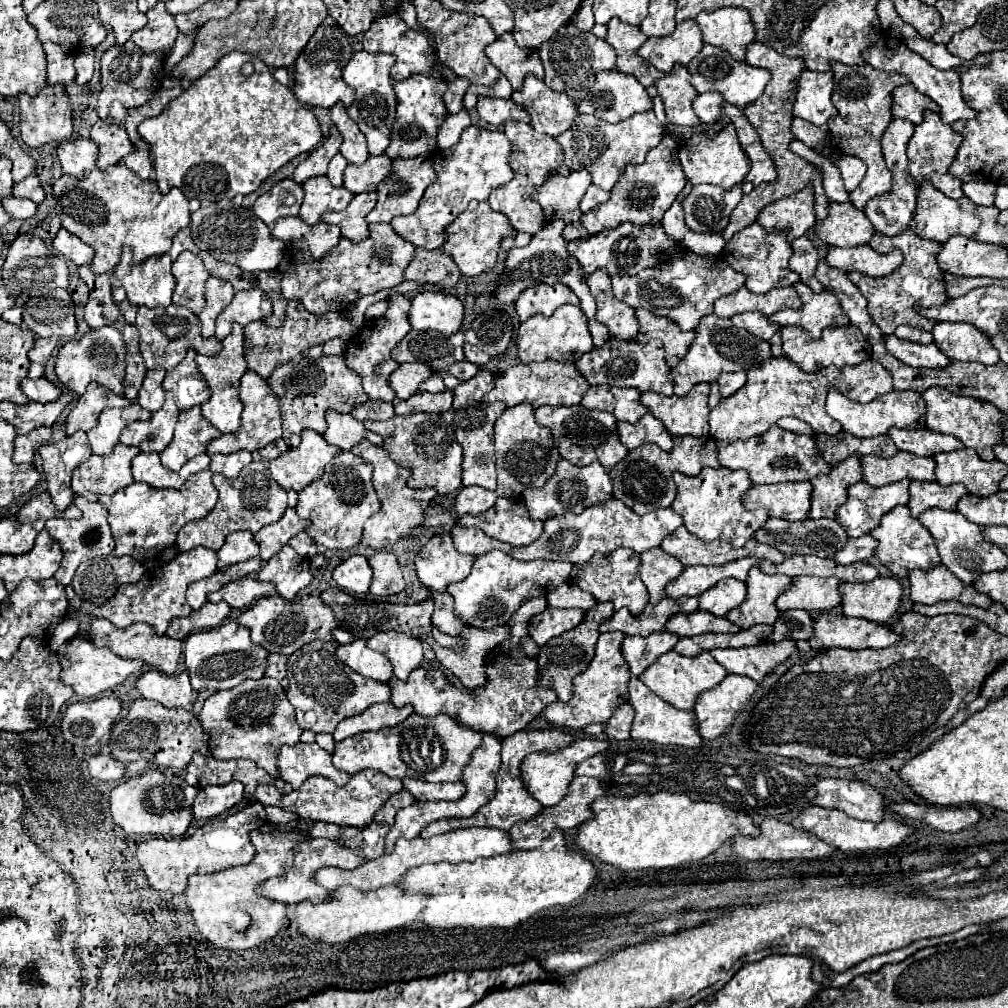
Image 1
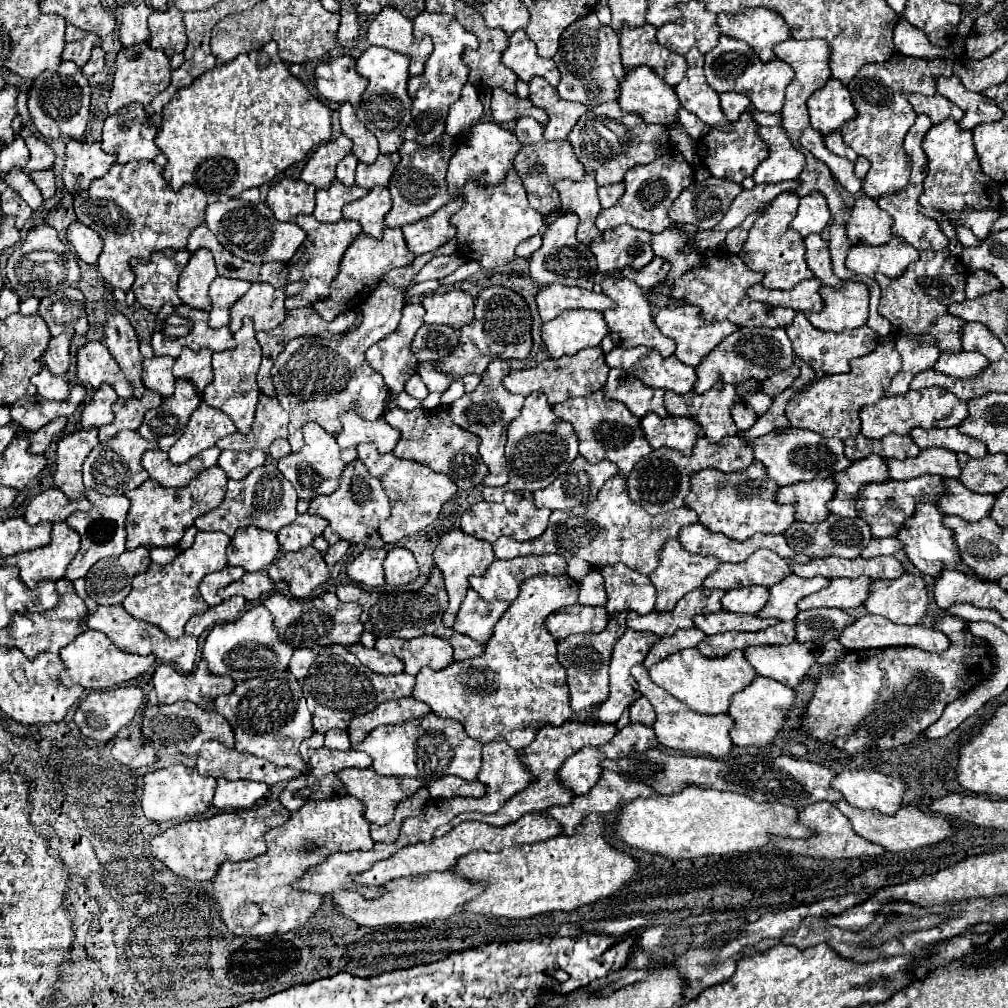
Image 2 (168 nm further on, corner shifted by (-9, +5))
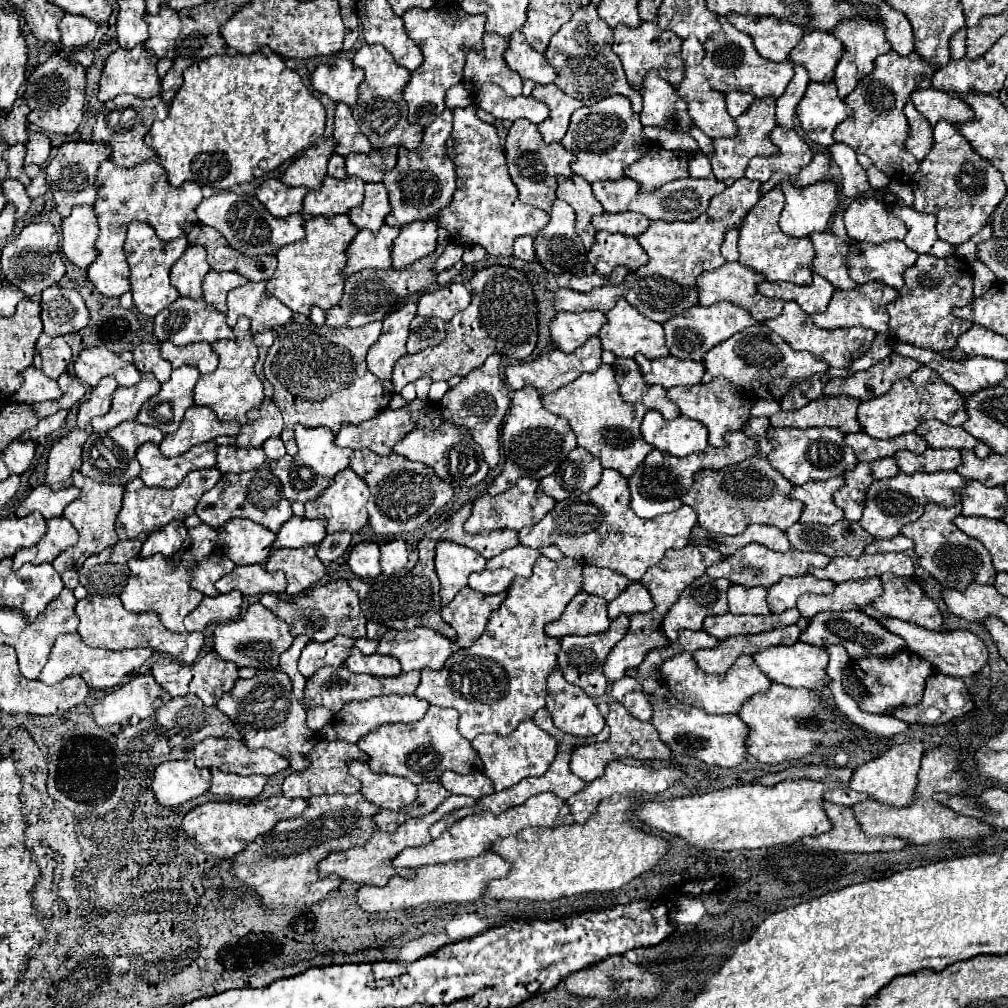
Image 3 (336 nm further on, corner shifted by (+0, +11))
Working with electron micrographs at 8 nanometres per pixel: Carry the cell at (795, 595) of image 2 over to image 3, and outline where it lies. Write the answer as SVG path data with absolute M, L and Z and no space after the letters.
M804 575L804 577L786 577L774 583L768 589L768 609L772 613L782 613L790 607L796 607L796 601L802 593L830 593L834 589L832 581L822 581L816 579L814 575Z

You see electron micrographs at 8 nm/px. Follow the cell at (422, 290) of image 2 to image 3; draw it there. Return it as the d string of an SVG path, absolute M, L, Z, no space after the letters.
M458 261L454 267L450 267L450 269L442 271L442 273L438 273L438 275L436 275L436 283L438 283L438 285L446 285L446 283L450 283L450 279L452 279L456 273L460 273L462 267L464 267L462 261Z

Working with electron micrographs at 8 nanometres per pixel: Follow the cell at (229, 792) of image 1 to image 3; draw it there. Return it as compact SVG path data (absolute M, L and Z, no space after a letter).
M218 769L212 771L212 785L210 793L214 795L230 795L232 799L256 799L266 785L266 777L262 775L232 775L232 773L222 773Z

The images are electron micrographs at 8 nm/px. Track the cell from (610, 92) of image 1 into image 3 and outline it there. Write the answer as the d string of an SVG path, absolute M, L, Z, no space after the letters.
M652 69L646 73L640 85L640 95L642 125L658 125L672 131L688 131L692 119L688 117L686 103L678 97L674 87L658 75L658 71Z

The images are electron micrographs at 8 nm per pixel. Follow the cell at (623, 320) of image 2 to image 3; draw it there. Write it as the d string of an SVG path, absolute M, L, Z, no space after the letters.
M618 299L616 307L606 313L606 319L608 319L608 323L600 329L598 337L602 341L602 347L612 351L616 357L630 357L632 359L636 353L642 353L644 357L656 359L656 357L668 355L668 347L664 345L662 325L640 315L626 299Z

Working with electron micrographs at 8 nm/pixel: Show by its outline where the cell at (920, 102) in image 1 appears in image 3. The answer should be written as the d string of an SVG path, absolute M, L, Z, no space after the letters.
M934 87L918 89L910 95L910 99L918 113L922 113L932 125L936 125L940 119L946 119L948 123L962 123L972 119L968 105L962 105L960 99L952 99L948 93Z

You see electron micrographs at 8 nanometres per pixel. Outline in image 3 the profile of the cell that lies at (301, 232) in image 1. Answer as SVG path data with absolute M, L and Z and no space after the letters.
M348 215L334 217L308 217L304 221L306 237L294 245L286 245L276 253L278 267L268 281L268 291L280 299L286 307L300 315L308 315L312 305L322 307L324 311L334 307L342 295L344 281L340 277L342 267L346 265L346 247L358 233Z

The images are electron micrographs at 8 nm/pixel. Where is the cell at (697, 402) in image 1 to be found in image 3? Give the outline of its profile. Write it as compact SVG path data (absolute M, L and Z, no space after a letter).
M718 377L712 379L708 385L692 385L692 387L672 387L666 391L666 397L678 405L680 413L696 419L706 425L708 429L708 445L712 447L724 447L724 435L728 431L738 431L746 419L748 419L748 409L752 405L750 397L742 387L736 387L734 383Z

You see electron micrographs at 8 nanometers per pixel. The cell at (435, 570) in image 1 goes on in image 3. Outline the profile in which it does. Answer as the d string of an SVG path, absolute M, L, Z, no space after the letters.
M440 541L436 545L434 563L440 579L442 605L448 605L456 593L468 585L468 575L484 569L486 559L470 547L452 541Z

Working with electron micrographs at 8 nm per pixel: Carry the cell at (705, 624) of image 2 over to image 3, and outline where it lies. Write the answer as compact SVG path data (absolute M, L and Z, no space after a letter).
M786 609L780 615L714 615L704 619L704 629L714 635L716 639L726 639L732 635L748 635L748 633L762 633L782 625L792 625L800 619L798 609Z

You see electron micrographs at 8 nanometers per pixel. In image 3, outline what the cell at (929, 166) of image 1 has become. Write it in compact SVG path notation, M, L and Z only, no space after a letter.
M938 121L934 127L934 147L920 163L920 169L910 177L908 185L914 191L912 207L920 213L936 215L938 237L952 245L970 241L1006 195L1000 171L986 159L974 155L968 139L948 121Z

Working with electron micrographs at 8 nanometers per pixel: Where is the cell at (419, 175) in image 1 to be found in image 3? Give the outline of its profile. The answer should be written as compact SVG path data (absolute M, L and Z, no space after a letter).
M444 109L442 115L424 129L422 143L418 149L408 151L404 147L398 147L398 163L392 171L386 171L384 175L384 187L390 197L392 213L386 217L386 225L402 227L412 221L422 221L436 217L440 209L444 209L456 191L456 173L454 163L446 155L446 139L452 131L452 111Z

